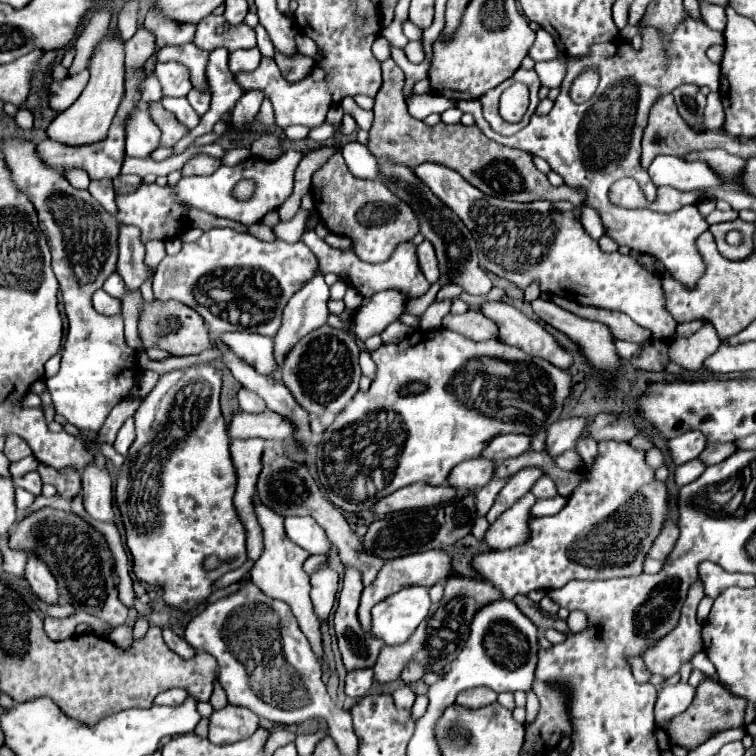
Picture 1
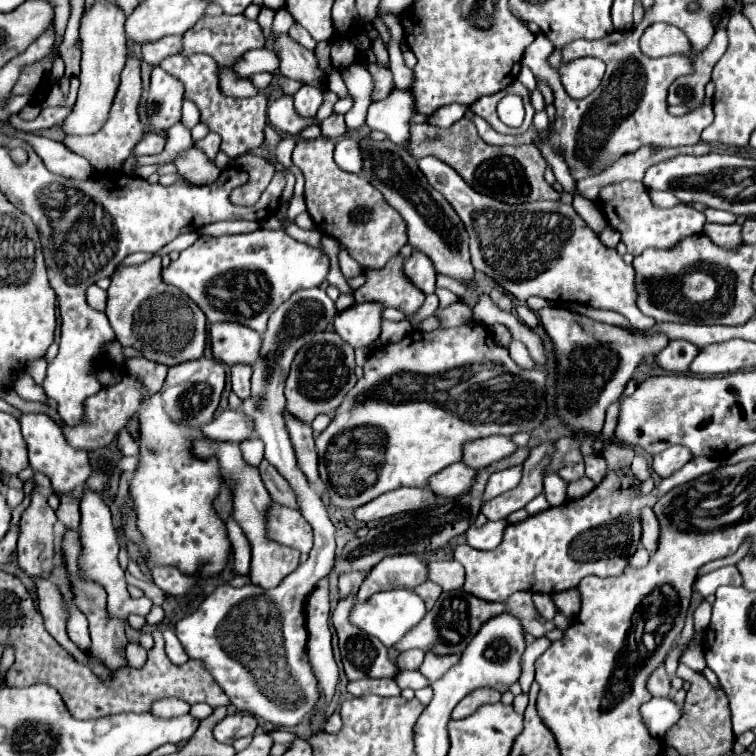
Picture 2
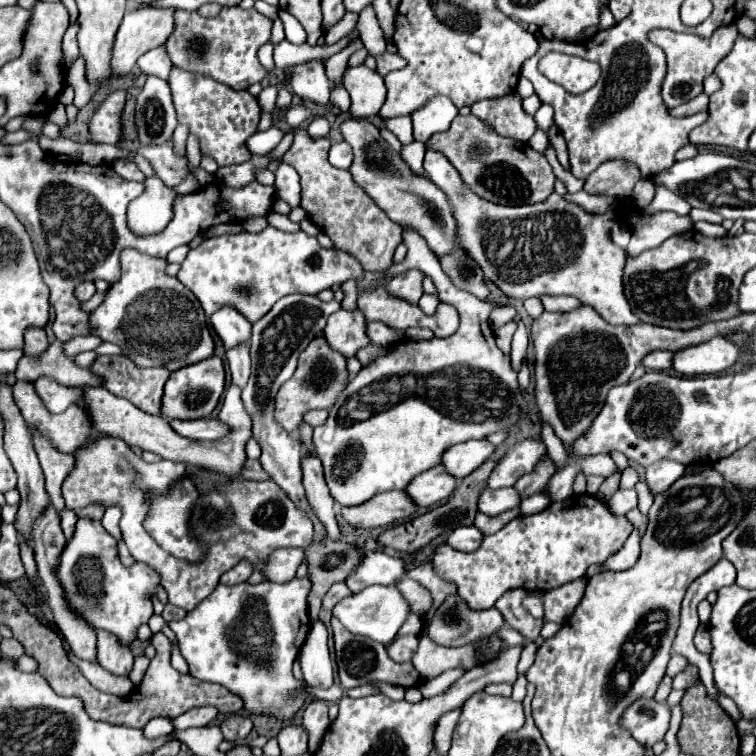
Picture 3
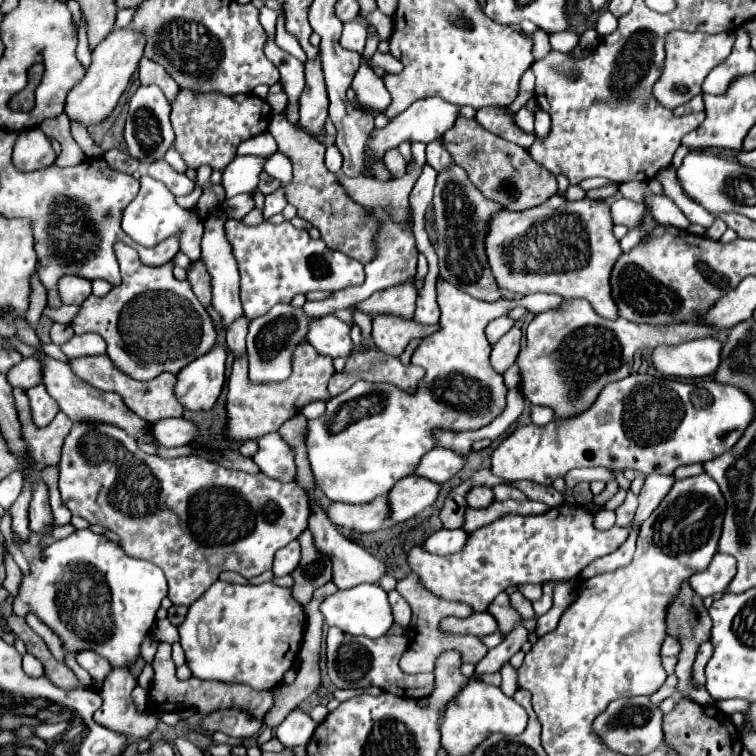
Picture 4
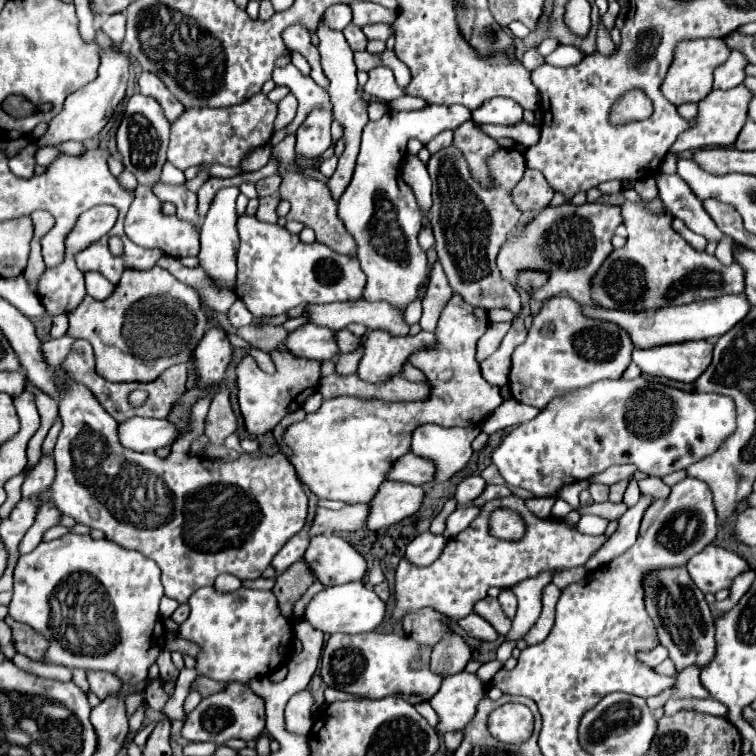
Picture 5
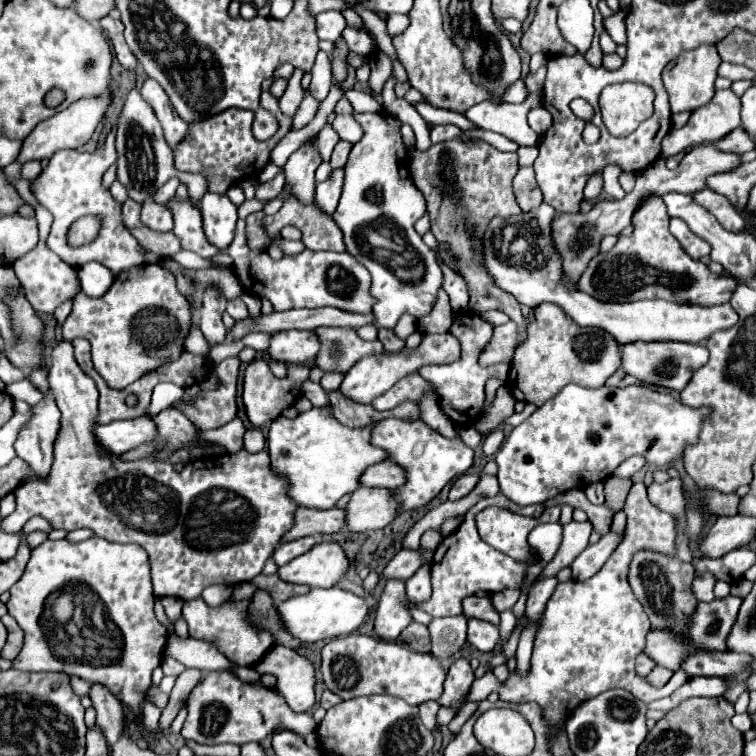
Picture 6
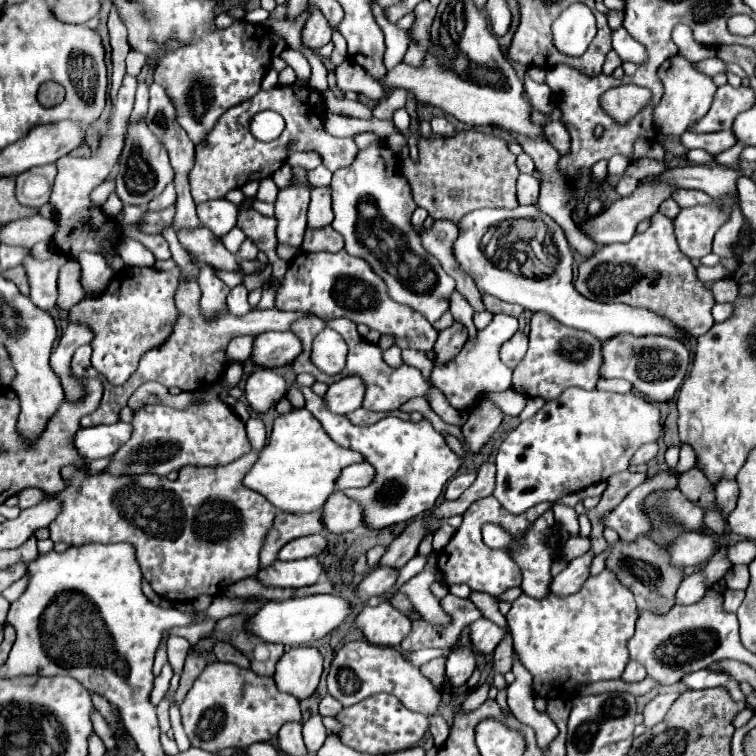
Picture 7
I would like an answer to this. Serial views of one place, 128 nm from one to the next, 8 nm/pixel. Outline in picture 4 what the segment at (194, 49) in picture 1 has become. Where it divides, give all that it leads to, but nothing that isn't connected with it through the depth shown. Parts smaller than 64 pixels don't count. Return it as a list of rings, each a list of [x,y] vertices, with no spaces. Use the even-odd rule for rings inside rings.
[[[180,88],[172,102],[172,128],[176,134],[174,146],[184,156],[190,168],[200,168],[202,164],[214,170],[224,170],[234,158],[240,142],[258,136],[268,130],[272,110],[266,100],[254,94],[226,96],[220,92],[194,92]]]

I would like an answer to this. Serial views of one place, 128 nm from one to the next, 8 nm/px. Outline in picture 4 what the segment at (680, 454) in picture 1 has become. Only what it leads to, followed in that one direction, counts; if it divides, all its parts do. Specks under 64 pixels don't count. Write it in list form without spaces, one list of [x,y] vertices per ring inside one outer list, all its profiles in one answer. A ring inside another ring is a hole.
[[[648,474],[646,482],[642,486],[642,492],[638,496],[638,510],[636,510],[636,518],[634,524],[642,524],[652,510],[658,508],[658,504],[662,502],[662,498],[668,494],[668,490],[674,484],[674,476],[672,474]]]

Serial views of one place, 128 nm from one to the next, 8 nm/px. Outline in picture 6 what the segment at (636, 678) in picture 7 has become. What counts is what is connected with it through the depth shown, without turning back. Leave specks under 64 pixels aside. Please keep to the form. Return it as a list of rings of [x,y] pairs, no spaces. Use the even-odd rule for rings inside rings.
[[[640,654],[638,660],[636,660],[636,672],[640,672],[640,676],[648,676],[654,666],[656,666],[656,662],[654,662],[650,656]]]

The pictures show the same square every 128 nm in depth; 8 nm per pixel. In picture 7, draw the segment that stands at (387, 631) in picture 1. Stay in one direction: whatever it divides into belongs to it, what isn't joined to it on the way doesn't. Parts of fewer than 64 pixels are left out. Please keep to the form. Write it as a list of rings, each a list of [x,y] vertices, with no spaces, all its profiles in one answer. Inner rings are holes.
[[[310,594],[302,598],[290,598],[284,602],[266,602],[256,616],[248,622],[248,632],[260,636],[268,642],[278,642],[284,646],[304,646],[314,640],[328,636],[332,630],[344,624],[350,616],[348,600],[334,596],[334,594]]]

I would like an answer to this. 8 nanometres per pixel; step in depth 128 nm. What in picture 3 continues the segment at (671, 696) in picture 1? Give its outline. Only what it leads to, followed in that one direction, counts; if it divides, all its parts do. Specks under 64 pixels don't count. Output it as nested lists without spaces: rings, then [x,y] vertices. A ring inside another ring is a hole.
[[[640,698],[622,716],[622,726],[640,740],[646,748],[660,742],[670,724],[670,708],[664,702]]]

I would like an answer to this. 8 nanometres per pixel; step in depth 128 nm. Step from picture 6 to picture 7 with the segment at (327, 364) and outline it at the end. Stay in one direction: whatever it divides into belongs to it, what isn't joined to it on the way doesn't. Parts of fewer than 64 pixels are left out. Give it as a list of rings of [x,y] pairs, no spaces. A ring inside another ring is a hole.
[[[306,316],[304,320],[298,320],[296,324],[292,324],[290,330],[302,340],[302,346],[304,346],[302,354],[292,362],[292,370],[294,370],[296,374],[310,372],[310,374],[316,376],[318,382],[326,382],[326,384],[332,384],[332,382],[340,380],[342,376],[350,376],[350,374],[362,376],[364,382],[368,384],[368,392],[366,392],[366,396],[364,396],[364,404],[362,404],[362,406],[368,408],[368,410],[374,410],[374,412],[394,412],[394,410],[398,410],[406,400],[420,396],[420,398],[426,398],[426,400],[430,402],[432,410],[434,410],[444,422],[448,422],[448,424],[458,424],[458,426],[460,426],[460,424],[464,424],[464,420],[468,418],[468,412],[456,412],[456,408],[452,408],[452,406],[448,404],[446,396],[444,396],[436,386],[432,386],[430,382],[424,380],[424,376],[422,376],[422,372],[420,372],[418,368],[408,366],[408,364],[402,364],[400,368],[390,368],[390,366],[382,360],[382,350],[380,350],[380,346],[378,346],[378,344],[370,344],[368,340],[364,340],[364,338],[358,334],[358,330],[356,330],[356,322],[352,322],[352,320],[348,320],[348,318],[332,318],[332,320],[326,322],[326,320],[318,318],[318,316]],[[324,328],[336,330],[336,332],[346,340],[346,344],[348,344],[348,348],[350,348],[346,368],[344,368],[340,374],[334,374],[334,376],[328,376],[328,374],[320,372],[320,370],[312,364],[312,360],[310,360],[312,340],[314,340],[316,334],[322,332]]]

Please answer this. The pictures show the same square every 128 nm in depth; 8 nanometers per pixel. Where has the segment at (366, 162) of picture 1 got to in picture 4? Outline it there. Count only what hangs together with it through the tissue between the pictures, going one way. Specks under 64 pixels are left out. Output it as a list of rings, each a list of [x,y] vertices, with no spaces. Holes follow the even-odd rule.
[[[328,146],[326,150],[326,166],[330,172],[340,172],[342,168],[342,154],[336,146]]]

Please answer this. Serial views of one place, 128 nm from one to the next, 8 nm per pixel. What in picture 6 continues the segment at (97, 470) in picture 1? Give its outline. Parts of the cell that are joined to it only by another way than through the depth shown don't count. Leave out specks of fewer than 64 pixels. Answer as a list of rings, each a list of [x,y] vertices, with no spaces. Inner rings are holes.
[[[104,538],[84,542],[46,540],[32,550],[22,578],[10,588],[8,614],[16,618],[24,630],[24,646],[14,660],[14,668],[22,672],[64,672],[80,676],[88,682],[100,682],[116,692],[124,706],[138,712],[146,690],[150,688],[152,670],[164,658],[164,626],[154,614],[154,592],[150,580],[148,554],[138,544],[116,544]]]

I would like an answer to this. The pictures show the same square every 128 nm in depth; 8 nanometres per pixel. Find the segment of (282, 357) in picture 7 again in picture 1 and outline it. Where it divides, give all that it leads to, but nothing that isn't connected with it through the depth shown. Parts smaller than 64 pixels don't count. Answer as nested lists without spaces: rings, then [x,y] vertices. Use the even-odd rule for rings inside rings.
[[[384,290],[370,298],[368,304],[362,304],[350,326],[350,332],[356,334],[360,340],[366,340],[374,334],[380,334],[388,324],[398,320],[408,304],[408,296],[400,290]]]

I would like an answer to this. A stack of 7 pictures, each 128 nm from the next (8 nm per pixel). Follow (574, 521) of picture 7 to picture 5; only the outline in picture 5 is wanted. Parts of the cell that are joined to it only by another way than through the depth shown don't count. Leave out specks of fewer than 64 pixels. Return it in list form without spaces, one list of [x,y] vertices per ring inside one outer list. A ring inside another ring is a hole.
[[[582,516],[578,522],[578,528],[584,534],[604,534],[606,526],[608,526],[608,520],[600,516]],[[544,572],[536,578],[528,578],[512,586],[512,592],[518,598],[518,612],[512,620],[512,628],[506,634],[506,640],[518,642],[532,628],[532,624],[536,622],[542,610],[542,590],[550,580],[552,580],[552,572]]]

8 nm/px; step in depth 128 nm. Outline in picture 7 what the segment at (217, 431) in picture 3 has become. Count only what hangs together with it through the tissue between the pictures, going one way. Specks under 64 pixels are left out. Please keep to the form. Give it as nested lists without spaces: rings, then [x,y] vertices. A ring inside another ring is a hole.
[[[116,422],[110,426],[100,428],[80,428],[76,432],[74,446],[80,456],[86,460],[94,458],[106,458],[118,452],[118,448],[132,436],[132,426],[124,422]]]

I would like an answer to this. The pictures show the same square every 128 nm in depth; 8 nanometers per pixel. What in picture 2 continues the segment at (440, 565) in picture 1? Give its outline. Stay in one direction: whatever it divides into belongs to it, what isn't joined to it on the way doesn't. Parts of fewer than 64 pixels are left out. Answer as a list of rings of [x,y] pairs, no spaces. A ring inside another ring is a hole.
[[[400,554],[388,556],[380,564],[376,564],[368,576],[368,580],[360,586],[356,598],[358,602],[366,602],[372,594],[394,590],[394,588],[416,588],[428,580],[426,560],[418,554]]]

